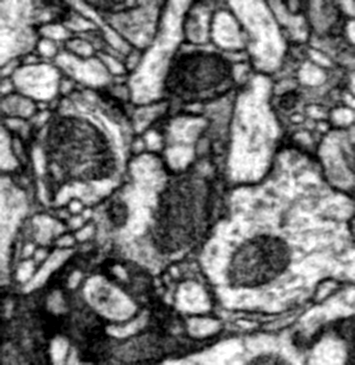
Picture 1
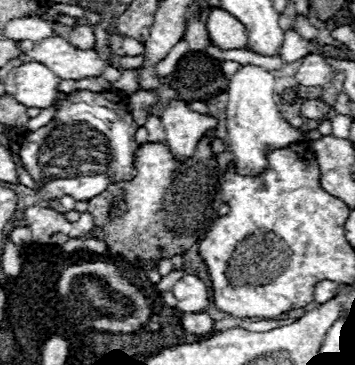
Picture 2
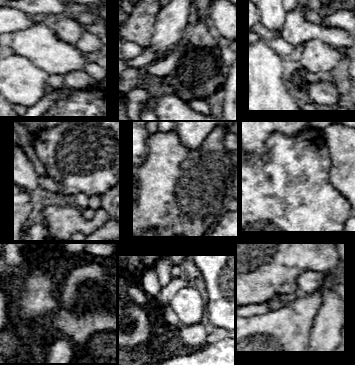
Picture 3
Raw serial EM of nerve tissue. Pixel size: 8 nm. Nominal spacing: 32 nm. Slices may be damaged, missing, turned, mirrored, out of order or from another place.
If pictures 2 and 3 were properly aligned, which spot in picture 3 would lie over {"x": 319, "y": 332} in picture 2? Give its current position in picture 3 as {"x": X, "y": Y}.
{"x": 306, "y": 318}

